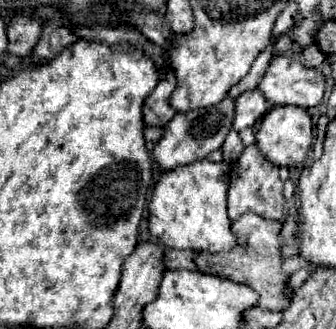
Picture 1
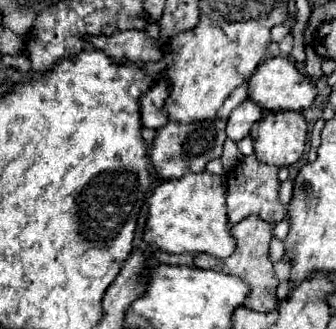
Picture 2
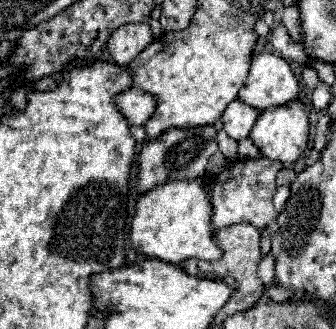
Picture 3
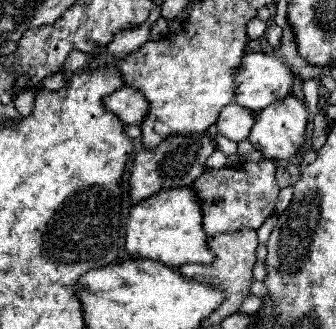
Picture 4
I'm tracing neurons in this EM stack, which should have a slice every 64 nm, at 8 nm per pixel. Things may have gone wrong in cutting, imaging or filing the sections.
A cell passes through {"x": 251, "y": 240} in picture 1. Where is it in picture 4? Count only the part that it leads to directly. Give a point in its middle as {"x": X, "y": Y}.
{"x": 235, "y": 253}

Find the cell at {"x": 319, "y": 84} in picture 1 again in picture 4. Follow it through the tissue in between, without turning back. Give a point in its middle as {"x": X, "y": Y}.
{"x": 261, "y": 81}

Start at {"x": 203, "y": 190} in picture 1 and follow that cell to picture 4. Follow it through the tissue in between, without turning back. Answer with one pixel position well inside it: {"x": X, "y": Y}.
{"x": 167, "y": 228}

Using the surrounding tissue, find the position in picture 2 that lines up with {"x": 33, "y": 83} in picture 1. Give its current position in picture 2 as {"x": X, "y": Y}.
{"x": 38, "y": 81}

